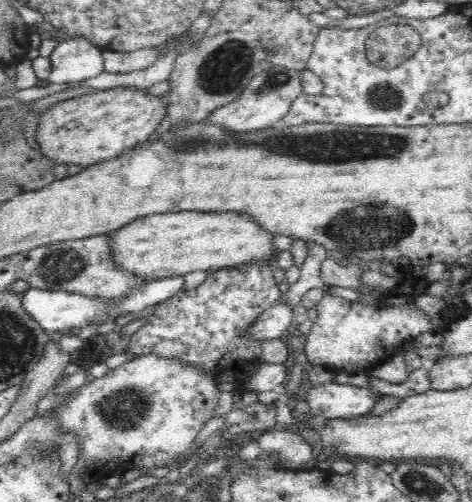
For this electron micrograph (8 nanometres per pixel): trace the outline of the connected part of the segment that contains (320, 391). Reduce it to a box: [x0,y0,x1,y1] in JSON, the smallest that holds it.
[302,382,382,419]

